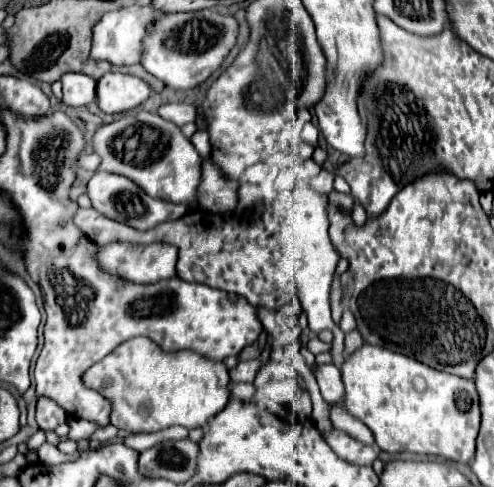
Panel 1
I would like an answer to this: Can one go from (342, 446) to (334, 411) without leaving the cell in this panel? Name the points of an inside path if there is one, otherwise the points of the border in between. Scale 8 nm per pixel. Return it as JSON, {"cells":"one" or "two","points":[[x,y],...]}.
{"cells":"two","points":[[332,427],[337,427],[337,430],[346,432],[346,435],[351,435],[363,444],[371,445],[374,443]]}

